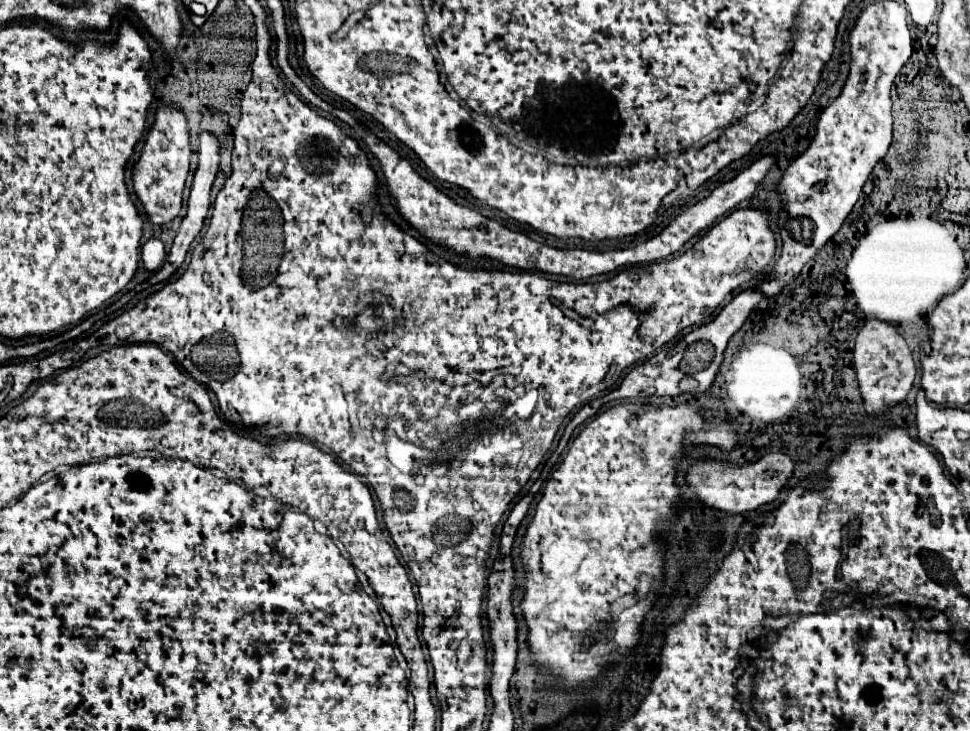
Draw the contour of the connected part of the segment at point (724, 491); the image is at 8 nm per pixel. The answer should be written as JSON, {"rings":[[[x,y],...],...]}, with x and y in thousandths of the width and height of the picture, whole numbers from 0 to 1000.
{"rings":[[[793,620],[778,633],[766,639],[749,639],[745,633],[725,633],[714,636],[708,647],[708,666],[729,691],[749,699],[749,702],[770,702],[778,699],[801,683],[803,672],[818,653],[820,631],[809,620]]]}

